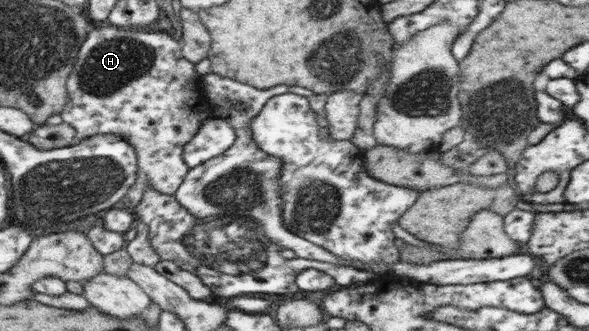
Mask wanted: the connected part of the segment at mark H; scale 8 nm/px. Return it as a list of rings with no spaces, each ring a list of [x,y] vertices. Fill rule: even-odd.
[[[109,25],[109,27],[101,27],[101,29],[95,29],[95,31],[89,31],[89,33],[87,33],[84,42],[80,45],[80,48],[76,53],[77,59],[75,59],[75,63],[73,63],[73,69],[71,69],[71,73],[65,80],[67,99],[59,114],[61,121],[73,128],[75,138],[83,140],[87,137],[95,135],[114,134],[119,136],[119,138],[123,138],[123,140],[125,140],[125,142],[127,142],[131,147],[134,147],[137,164],[135,183],[129,187],[129,189],[125,192],[125,195],[120,199],[121,205],[126,207],[127,210],[131,210],[141,201],[142,193],[147,188],[153,188],[162,194],[172,195],[172,193],[178,188],[178,185],[182,182],[182,179],[188,170],[188,167],[182,160],[182,147],[187,144],[191,138],[193,138],[193,135],[197,132],[200,123],[203,121],[203,117],[205,117],[205,113],[203,113],[201,117],[199,117],[199,115],[192,114],[193,111],[191,109],[195,107],[196,98],[193,97],[189,90],[184,88],[184,85],[186,85],[187,81],[196,77],[197,74],[193,68],[193,64],[181,55],[180,49],[181,47],[179,46],[179,43],[173,39],[173,36],[156,28],[117,29],[117,27],[111,27],[111,25]]]

